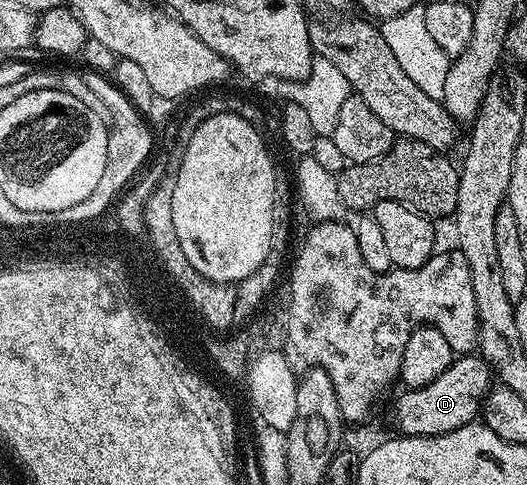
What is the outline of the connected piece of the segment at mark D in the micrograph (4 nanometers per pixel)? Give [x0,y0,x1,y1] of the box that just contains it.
[394,356,490,438]

